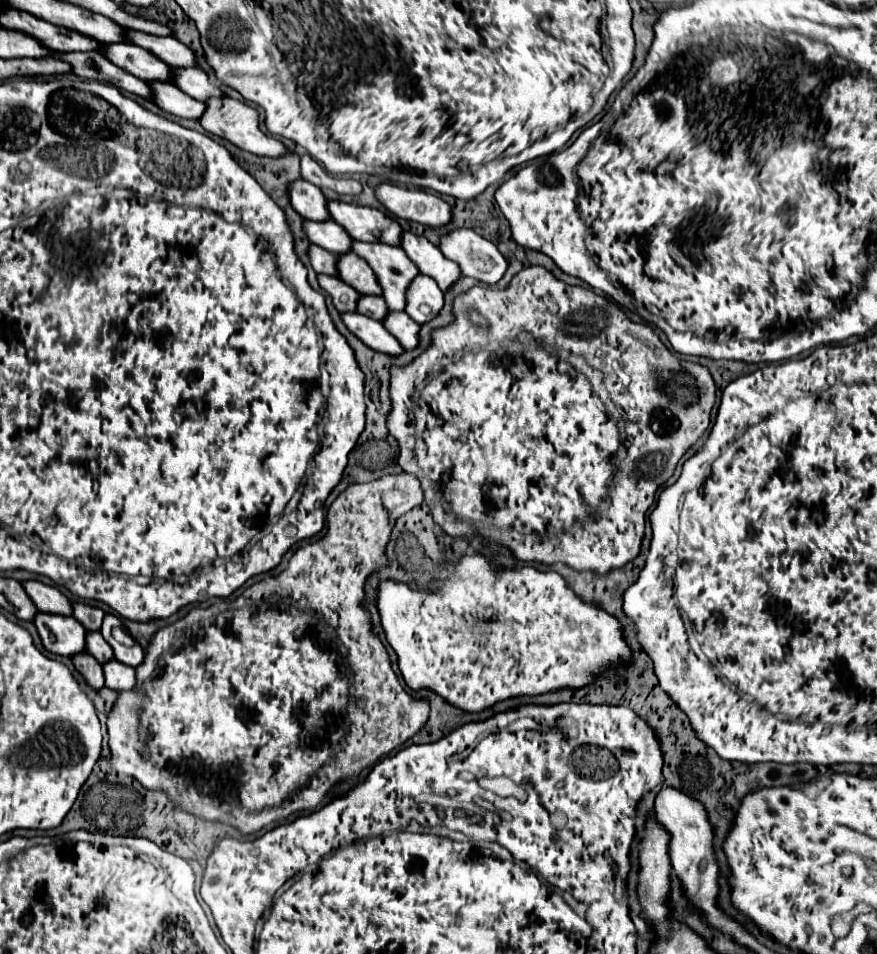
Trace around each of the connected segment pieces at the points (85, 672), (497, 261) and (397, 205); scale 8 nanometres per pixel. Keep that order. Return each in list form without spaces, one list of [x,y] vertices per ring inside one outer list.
[[[87,651],[85,653],[75,653],[71,657],[75,669],[85,677],[85,681],[95,687],[95,689],[101,689],[103,687],[103,669],[101,669],[101,663],[91,657]]]
[[[467,227],[441,235],[439,249],[461,267],[463,275],[489,285],[495,285],[507,269],[507,261],[499,249]]]
[[[379,183],[375,189],[375,197],[393,215],[407,221],[417,221],[429,227],[441,227],[451,219],[451,207],[441,197],[419,189]]]

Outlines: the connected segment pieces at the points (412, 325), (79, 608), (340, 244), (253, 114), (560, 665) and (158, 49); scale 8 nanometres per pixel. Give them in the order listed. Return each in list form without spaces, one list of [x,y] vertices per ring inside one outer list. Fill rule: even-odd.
[[[389,311],[389,317],[385,317],[385,321],[381,321],[385,325],[385,329],[389,333],[393,333],[399,341],[403,349],[413,349],[417,347],[417,333],[419,333],[419,323],[415,323],[407,313],[393,313]]]
[[[71,601],[71,607],[73,607],[73,617],[75,617],[87,631],[101,629],[103,611],[101,611],[99,607],[91,607],[91,605],[79,603],[79,601]]]
[[[303,221],[303,231],[311,243],[321,245],[323,249],[341,255],[351,249],[351,237],[335,221]]]
[[[209,97],[209,101],[205,101],[205,113],[199,117],[199,123],[207,133],[223,137],[223,139],[235,143],[239,149],[249,151],[253,155],[281,157],[281,155],[289,153],[289,149],[279,139],[275,139],[275,137],[271,137],[259,129],[257,111],[243,101],[235,101],[231,97]]]
[[[467,555],[459,561],[459,565],[451,567],[445,565],[445,569],[441,571],[441,589],[437,591],[413,591],[409,585],[405,583],[395,583],[395,581],[383,581],[379,585],[379,601],[377,601],[379,613],[381,613],[381,625],[385,629],[387,641],[391,643],[391,647],[395,649],[395,653],[399,655],[399,669],[401,675],[405,679],[405,683],[411,689],[421,689],[427,687],[431,691],[435,691],[437,695],[443,695],[449,703],[453,703],[455,707],[463,709],[463,711],[483,711],[487,707],[491,707],[497,701],[503,701],[507,697],[517,697],[517,695],[541,695],[547,691],[555,691],[555,689],[563,689],[563,687],[583,687],[589,685],[595,675],[603,673],[609,665],[619,665],[629,661],[631,657],[631,649],[627,647],[623,633],[619,629],[619,621],[611,615],[607,615],[605,611],[597,609],[593,603],[585,603],[581,601],[563,581],[561,575],[557,573],[541,573],[533,567],[517,567],[511,571],[503,571],[497,573],[493,567],[485,569],[485,559],[477,557],[477,555]]]
[[[125,29],[125,39],[129,43],[135,43],[153,55],[157,55],[161,61],[165,61],[171,67],[195,67],[197,59],[189,47],[179,43],[175,37],[157,37],[157,35],[147,35],[141,31]]]

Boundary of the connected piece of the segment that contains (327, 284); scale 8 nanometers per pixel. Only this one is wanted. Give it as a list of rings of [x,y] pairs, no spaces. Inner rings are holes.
[[[317,275],[317,281],[319,281],[321,289],[325,289],[331,295],[333,305],[337,307],[339,313],[355,311],[359,293],[353,287],[343,283],[339,277],[329,277],[329,275]]]

